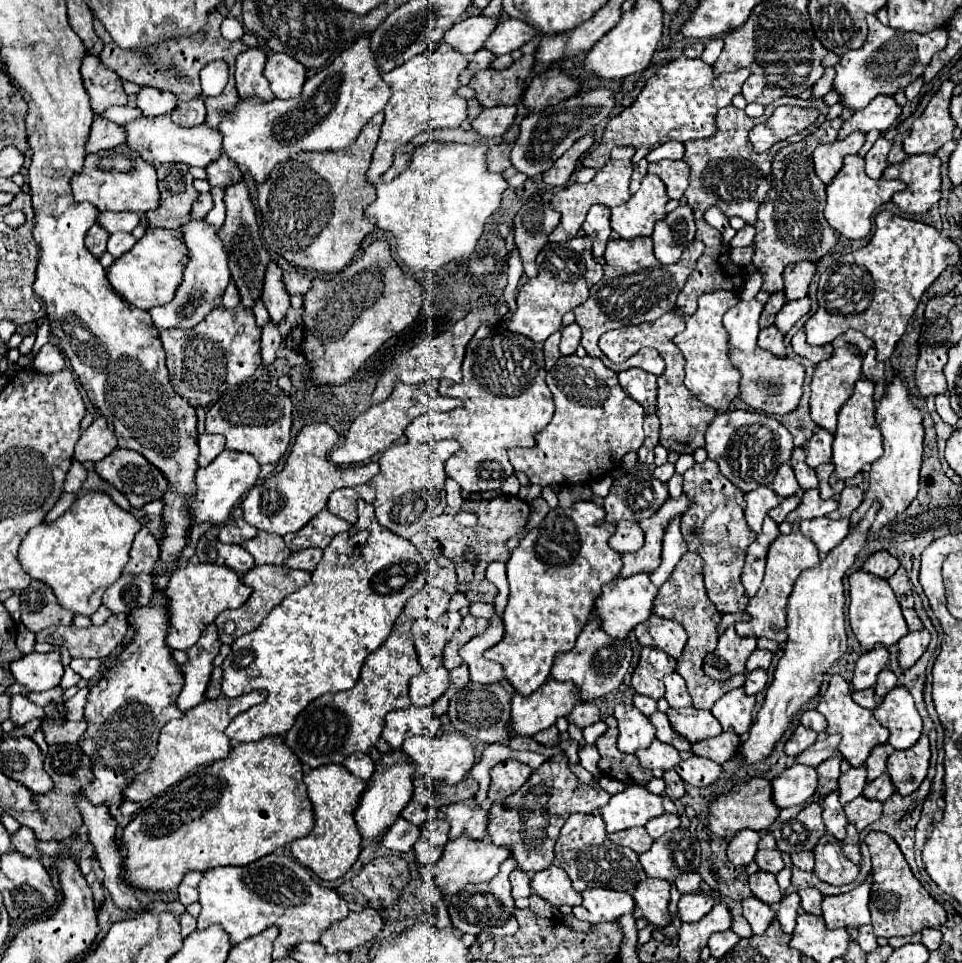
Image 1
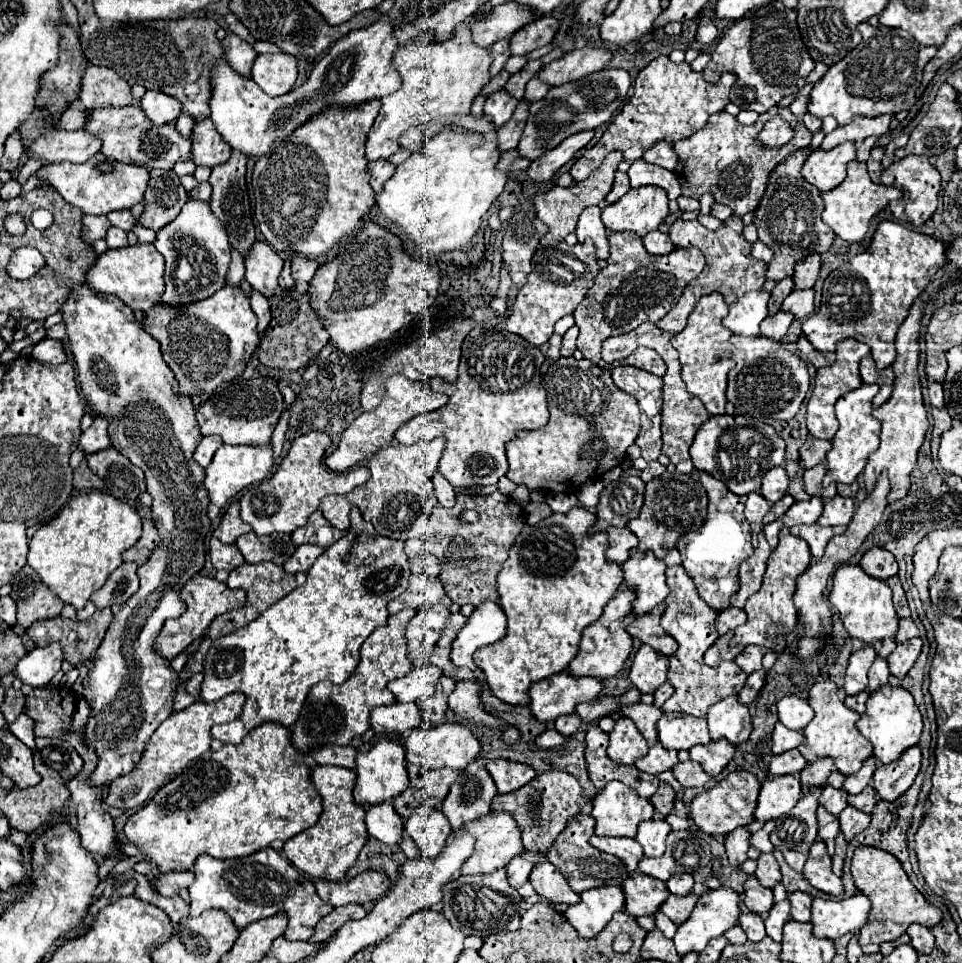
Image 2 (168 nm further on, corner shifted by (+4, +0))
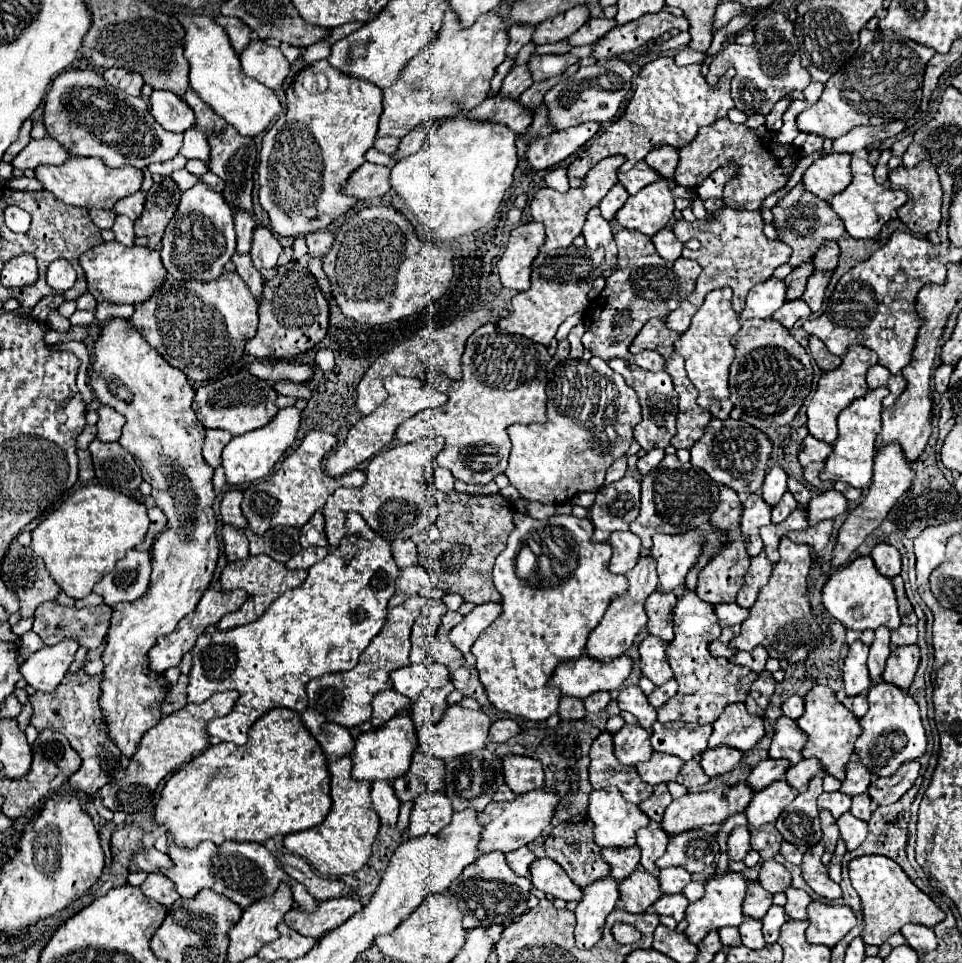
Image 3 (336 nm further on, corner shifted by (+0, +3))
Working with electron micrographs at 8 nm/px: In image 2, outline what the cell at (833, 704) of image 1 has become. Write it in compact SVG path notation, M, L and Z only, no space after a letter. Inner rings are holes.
M832 681L816 683L810 689L808 703L814 709L814 719L802 729L806 739L804 739L804 743L798 745L798 751L804 755L804 759L808 763L814 763L820 757L830 757L830 759L834 759L836 769L844 777L854 775L862 767L864 759L868 759L872 755L872 745L856 729L856 721L860 719L860 715L842 703L842 699L838 697L838 687Z

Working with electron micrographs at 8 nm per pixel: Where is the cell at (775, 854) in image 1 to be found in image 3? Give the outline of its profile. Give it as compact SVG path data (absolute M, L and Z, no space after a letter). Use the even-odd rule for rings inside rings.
M764 860L762 868L760 868L760 878L762 886L768 892L784 892L786 888L790 888L790 872L778 864L776 860Z

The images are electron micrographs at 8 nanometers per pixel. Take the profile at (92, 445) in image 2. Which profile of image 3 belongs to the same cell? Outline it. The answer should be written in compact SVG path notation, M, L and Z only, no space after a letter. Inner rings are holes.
M100 406L96 412L100 416L100 420L96 424L96 428L98 428L96 438L102 442L116 442L120 436L120 430L124 426L124 416L120 416L116 410L110 410L108 406Z

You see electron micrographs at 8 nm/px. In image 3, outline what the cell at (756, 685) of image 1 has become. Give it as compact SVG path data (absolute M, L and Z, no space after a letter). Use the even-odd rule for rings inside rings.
M764 670L758 676L758 680L752 684L752 688L750 688L750 694L748 694L746 702L744 702L746 710L750 714L762 716L764 710L766 710L766 706L768 706L768 702L770 702L772 692L774 692L774 678L772 678L772 674L768 670Z

